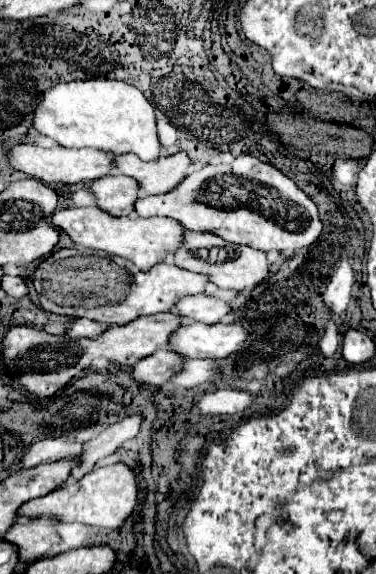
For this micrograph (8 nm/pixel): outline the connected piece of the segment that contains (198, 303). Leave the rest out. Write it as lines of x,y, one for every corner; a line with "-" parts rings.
196,294
196,296
186,296
184,300
178,300
170,312
202,324
216,324
230,312
230,306
224,300

